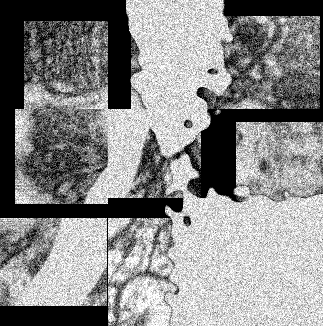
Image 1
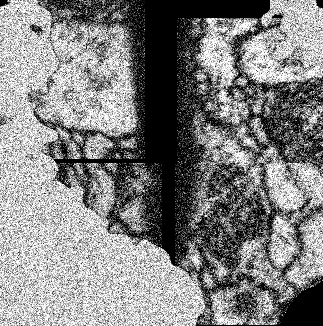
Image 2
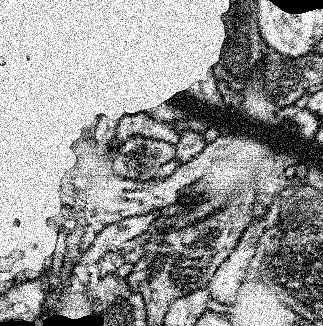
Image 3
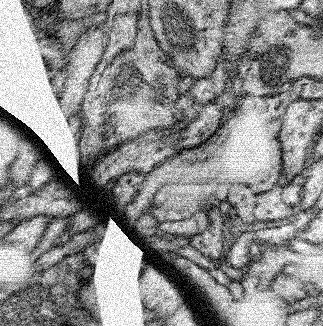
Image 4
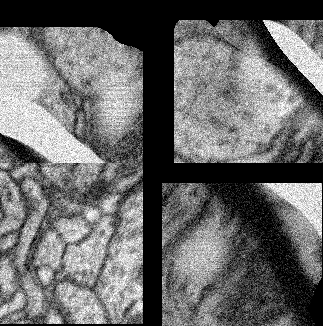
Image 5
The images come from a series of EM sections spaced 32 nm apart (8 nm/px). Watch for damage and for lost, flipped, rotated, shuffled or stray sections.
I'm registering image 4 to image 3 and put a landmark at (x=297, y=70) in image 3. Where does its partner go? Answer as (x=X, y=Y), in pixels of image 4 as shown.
(x=1, y=324)

